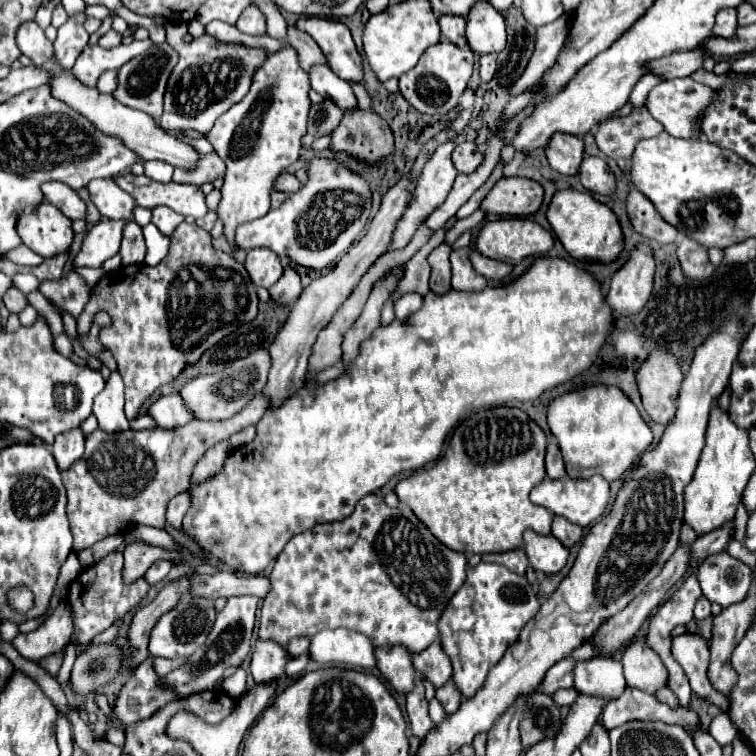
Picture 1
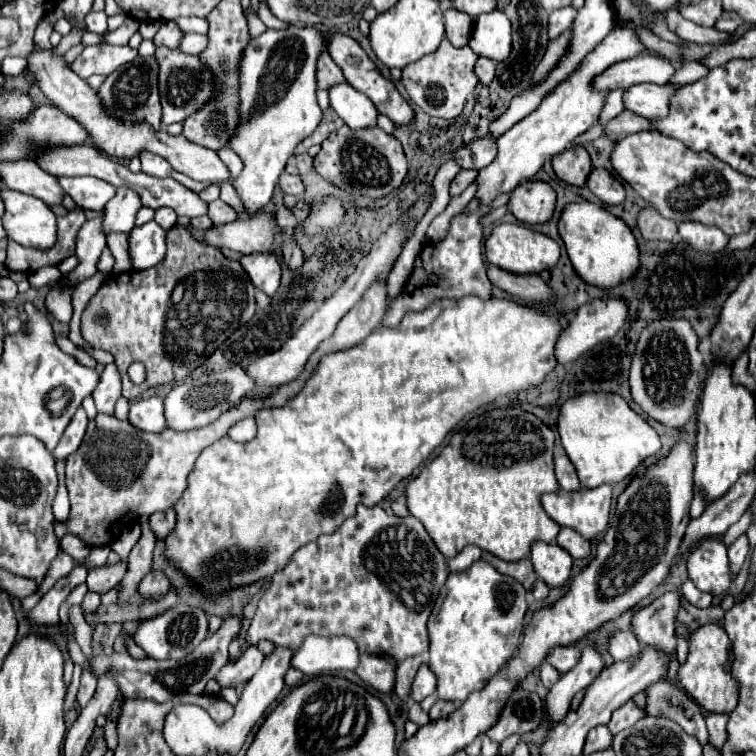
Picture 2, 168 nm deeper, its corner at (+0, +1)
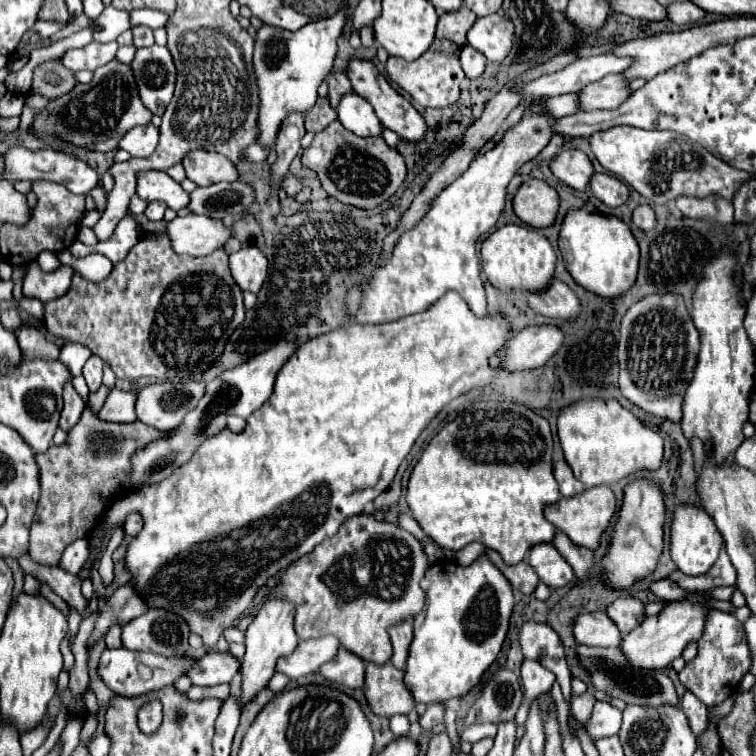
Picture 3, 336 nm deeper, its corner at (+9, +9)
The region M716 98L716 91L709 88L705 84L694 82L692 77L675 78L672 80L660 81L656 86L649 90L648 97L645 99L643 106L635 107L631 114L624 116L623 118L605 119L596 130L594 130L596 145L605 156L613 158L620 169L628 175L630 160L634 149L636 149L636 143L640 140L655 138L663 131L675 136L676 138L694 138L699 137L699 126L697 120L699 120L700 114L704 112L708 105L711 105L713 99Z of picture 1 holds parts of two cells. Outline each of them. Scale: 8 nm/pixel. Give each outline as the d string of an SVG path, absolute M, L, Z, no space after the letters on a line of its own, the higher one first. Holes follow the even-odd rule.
M685 77L660 81L649 90L643 105L652 117L662 124L664 131L668 134L676 138L694 138L700 136L697 120L706 107L711 105L714 98L716 98L716 91L712 88L694 82L692 77Z
M645 106L635 107L631 114L624 116L623 118L605 119L596 130L594 130L596 145L605 156L613 158L620 169L628 175L630 160L634 149L636 149L636 143L640 140L655 138L660 133L663 133L664 128L660 122L658 122L652 115L648 113Z

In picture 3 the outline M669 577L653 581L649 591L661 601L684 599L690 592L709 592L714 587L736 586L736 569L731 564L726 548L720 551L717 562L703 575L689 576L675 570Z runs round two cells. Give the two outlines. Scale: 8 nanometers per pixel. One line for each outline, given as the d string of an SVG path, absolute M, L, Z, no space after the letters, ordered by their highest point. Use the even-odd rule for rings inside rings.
M726 548L720 551L717 562L712 565L711 570L703 575L689 576L681 570L675 570L669 579L680 585L687 592L709 592L714 587L736 586L736 569L731 564Z
M661 579L660 581L653 581L650 583L649 591L655 597L658 597L661 601L669 602L675 601L678 599L684 599L689 596L689 592L687 590L681 589L678 583L675 583L669 579Z

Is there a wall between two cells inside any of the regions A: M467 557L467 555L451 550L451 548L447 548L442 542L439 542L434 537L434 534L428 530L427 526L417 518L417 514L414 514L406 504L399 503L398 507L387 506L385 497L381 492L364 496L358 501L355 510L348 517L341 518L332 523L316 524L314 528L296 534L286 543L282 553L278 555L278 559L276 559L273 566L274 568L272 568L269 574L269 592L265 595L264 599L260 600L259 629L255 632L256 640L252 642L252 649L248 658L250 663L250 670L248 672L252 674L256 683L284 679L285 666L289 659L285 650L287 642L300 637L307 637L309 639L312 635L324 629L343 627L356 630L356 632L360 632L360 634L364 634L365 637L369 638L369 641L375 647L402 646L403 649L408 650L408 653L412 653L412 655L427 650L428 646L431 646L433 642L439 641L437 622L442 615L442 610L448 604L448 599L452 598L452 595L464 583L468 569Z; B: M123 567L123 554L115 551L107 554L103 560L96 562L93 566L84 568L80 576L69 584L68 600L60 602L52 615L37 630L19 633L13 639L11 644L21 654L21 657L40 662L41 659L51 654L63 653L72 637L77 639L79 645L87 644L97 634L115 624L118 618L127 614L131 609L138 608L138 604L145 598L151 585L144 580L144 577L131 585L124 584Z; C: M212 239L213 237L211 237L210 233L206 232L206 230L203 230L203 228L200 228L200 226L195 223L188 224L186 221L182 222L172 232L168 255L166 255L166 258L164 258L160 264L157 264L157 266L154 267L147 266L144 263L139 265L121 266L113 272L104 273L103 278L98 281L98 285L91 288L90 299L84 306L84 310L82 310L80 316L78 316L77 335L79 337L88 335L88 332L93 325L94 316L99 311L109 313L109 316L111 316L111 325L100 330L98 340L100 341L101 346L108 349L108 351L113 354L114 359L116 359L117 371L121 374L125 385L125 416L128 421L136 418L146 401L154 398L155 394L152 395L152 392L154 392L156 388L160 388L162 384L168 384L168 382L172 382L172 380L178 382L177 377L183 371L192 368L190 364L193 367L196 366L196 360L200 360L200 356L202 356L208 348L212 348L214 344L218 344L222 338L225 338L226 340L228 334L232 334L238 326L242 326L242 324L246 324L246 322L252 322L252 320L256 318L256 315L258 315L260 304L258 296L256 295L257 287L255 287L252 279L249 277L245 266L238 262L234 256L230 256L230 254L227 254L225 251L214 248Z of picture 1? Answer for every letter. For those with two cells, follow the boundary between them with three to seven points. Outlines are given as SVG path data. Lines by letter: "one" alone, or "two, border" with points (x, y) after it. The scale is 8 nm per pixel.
A: two, border (256, 638), (270, 640), (284, 647)
B: two, border (67, 600), (72, 614), (73, 636)
C: one

